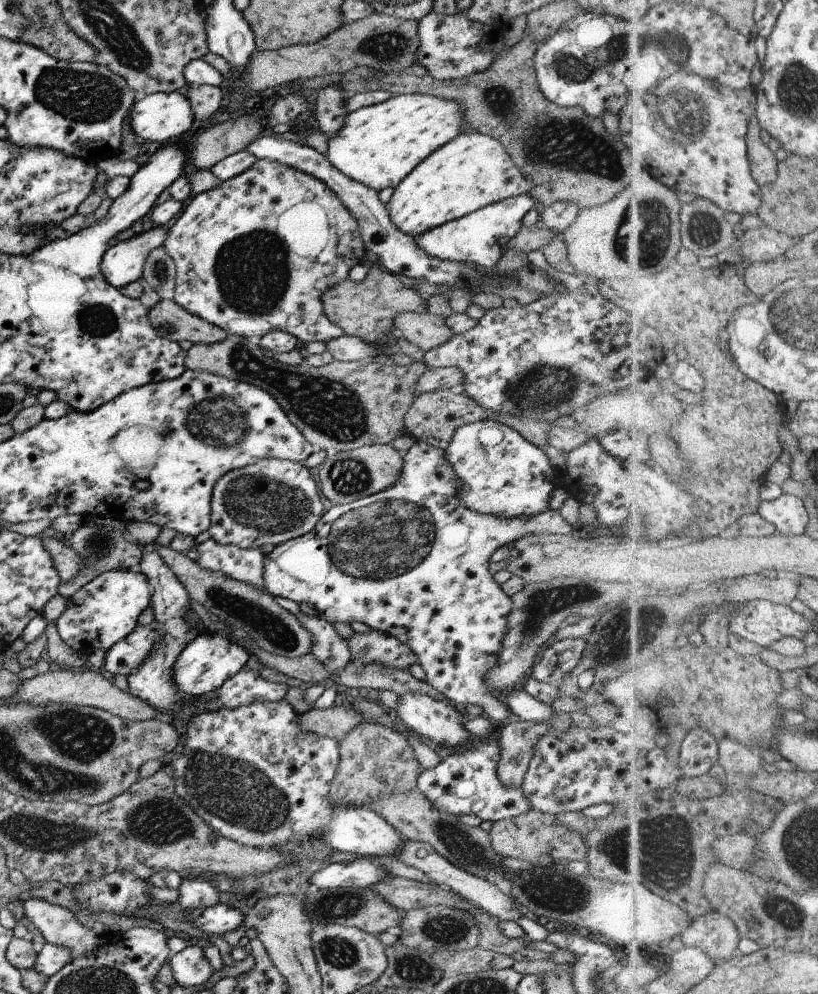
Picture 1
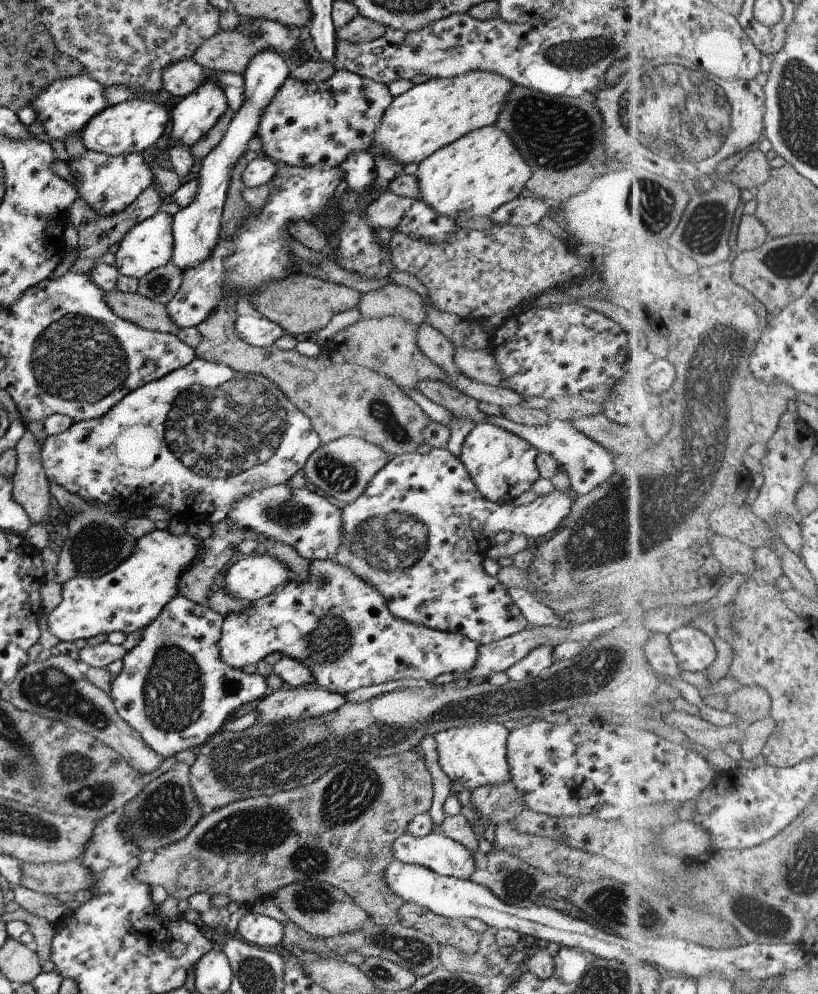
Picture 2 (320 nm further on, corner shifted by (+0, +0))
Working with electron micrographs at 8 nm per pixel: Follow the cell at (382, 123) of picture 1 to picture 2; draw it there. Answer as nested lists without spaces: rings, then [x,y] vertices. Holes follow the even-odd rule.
[[[480,70],[464,72],[453,78],[431,77],[423,83],[413,85],[399,96],[392,97],[391,104],[385,109],[380,123],[374,130],[369,151],[379,151],[384,155],[389,155],[403,166],[410,162],[419,164],[434,150],[457,140],[465,133],[481,128],[482,126],[493,125],[510,90],[514,86],[515,84],[499,73]]]

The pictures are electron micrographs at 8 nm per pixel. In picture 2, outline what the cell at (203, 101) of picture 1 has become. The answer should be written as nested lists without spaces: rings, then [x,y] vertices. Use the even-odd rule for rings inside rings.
[[[181,59],[166,66],[161,73],[163,90],[169,96],[183,98],[194,91],[205,78],[205,69],[192,59]]]

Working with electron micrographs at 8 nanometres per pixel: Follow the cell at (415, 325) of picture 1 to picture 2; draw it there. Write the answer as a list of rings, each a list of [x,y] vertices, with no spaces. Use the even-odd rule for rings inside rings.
[[[394,282],[362,293],[358,298],[356,309],[361,317],[368,319],[397,315],[417,326],[424,320],[422,298],[415,291]]]

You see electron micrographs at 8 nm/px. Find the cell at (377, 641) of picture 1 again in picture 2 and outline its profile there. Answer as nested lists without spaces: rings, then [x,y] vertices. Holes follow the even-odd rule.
[[[311,559],[308,564],[307,580],[295,580],[293,579],[292,572],[289,572],[289,578],[285,581],[283,586],[275,589],[271,594],[265,595],[259,600],[253,601],[246,609],[243,609],[238,613],[229,613],[222,622],[221,636],[219,637],[218,647],[220,650],[220,660],[227,666],[231,666],[232,669],[241,669],[247,664],[257,664],[264,656],[271,653],[281,653],[286,657],[295,659],[300,662],[309,672],[315,680],[314,685],[328,690],[332,693],[339,693],[344,695],[346,692],[355,690],[359,687],[366,687],[371,685],[378,685],[389,681],[398,681],[401,679],[415,679],[432,681],[436,676],[457,673],[460,676],[471,668],[471,665],[476,659],[478,645],[475,644],[470,638],[462,635],[460,632],[447,632],[424,627],[423,625],[416,625],[415,623],[407,622],[405,619],[396,617],[391,614],[391,611],[386,605],[385,599],[377,592],[377,589],[368,583],[365,579],[359,578],[353,571],[341,563],[333,560],[317,560]],[[319,576],[325,576],[325,584],[321,584]]]

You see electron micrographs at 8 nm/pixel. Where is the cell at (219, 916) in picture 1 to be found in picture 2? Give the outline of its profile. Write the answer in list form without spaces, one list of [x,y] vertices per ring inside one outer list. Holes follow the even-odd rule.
[[[247,913],[238,920],[236,936],[261,948],[279,948],[284,926],[277,920],[257,913]]]

